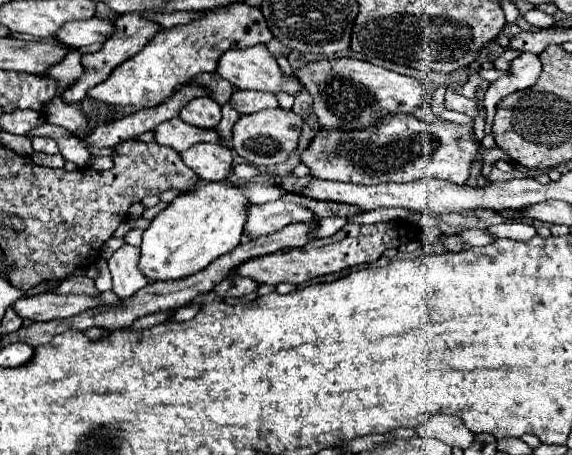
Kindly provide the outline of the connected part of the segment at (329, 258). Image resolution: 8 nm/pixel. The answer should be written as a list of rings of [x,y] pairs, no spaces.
[[[390,221],[390,231],[388,231],[388,223],[374,223],[374,225],[346,223],[332,237],[314,239],[314,241],[306,243],[304,247],[296,247],[296,249],[290,249],[290,251],[278,251],[274,255],[256,257],[254,261],[242,263],[234,273],[242,275],[242,277],[250,277],[256,283],[272,283],[272,285],[292,283],[292,285],[300,285],[300,283],[310,281],[314,277],[322,277],[322,275],[328,275],[328,273],[338,273],[338,271],[344,271],[344,269],[354,267],[354,265],[374,263],[382,257],[382,253],[386,249],[390,249],[390,247],[398,249],[400,245],[410,243],[418,235],[420,235],[420,229],[408,225],[406,221]]]

